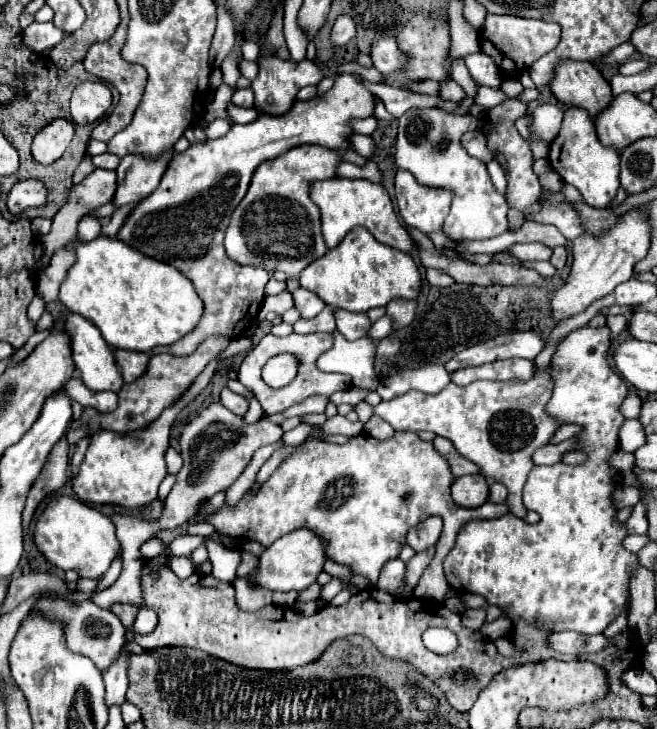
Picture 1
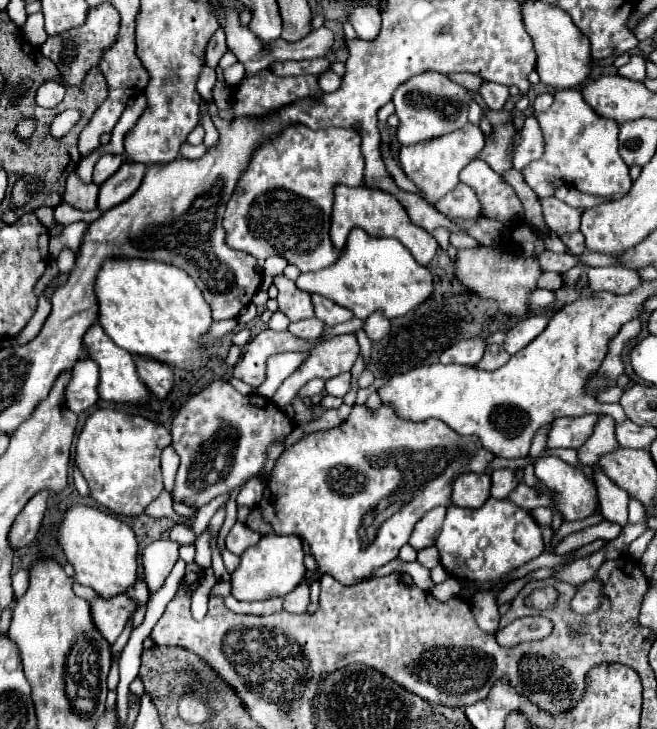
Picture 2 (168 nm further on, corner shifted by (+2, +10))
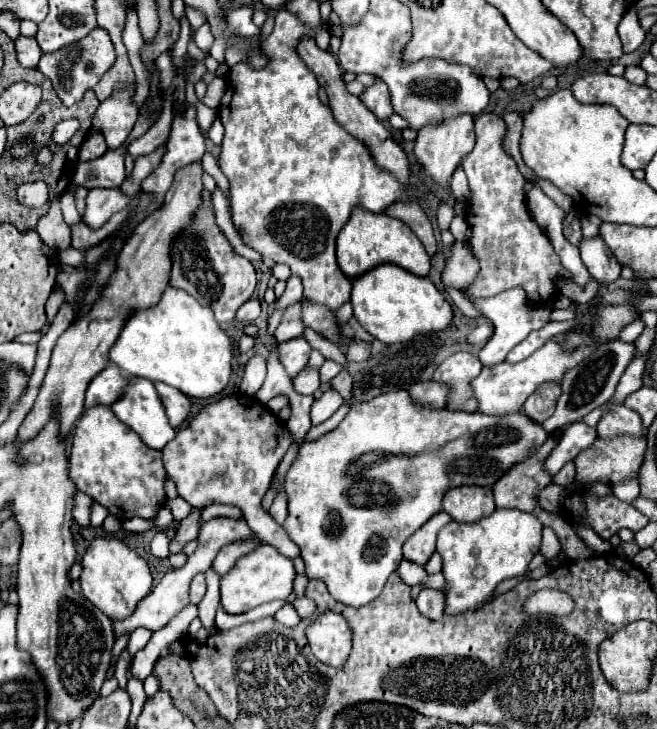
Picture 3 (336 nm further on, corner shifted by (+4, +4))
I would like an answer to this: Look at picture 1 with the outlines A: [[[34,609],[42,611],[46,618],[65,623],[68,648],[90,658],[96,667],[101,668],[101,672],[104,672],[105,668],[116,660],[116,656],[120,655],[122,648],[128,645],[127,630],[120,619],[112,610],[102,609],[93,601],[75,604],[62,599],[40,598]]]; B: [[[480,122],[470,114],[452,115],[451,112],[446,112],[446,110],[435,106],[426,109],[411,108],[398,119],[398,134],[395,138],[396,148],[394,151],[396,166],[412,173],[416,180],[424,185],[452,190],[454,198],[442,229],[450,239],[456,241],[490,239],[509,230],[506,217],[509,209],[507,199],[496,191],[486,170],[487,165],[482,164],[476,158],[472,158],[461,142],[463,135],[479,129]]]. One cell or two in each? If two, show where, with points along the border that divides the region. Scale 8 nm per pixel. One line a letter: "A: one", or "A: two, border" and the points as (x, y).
A: one
B: one

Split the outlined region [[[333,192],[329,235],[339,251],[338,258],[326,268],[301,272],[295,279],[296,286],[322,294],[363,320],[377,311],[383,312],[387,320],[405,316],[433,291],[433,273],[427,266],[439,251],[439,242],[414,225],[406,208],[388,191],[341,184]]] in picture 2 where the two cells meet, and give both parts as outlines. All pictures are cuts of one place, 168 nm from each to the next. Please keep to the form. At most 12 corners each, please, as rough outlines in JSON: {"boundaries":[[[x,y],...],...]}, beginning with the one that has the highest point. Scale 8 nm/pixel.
{"boundaries":[[[334,187],[329,235],[343,249],[352,228],[396,238],[417,263],[439,251],[392,193]],[[352,228],[300,290],[366,320],[405,316],[433,273],[396,238]]]}

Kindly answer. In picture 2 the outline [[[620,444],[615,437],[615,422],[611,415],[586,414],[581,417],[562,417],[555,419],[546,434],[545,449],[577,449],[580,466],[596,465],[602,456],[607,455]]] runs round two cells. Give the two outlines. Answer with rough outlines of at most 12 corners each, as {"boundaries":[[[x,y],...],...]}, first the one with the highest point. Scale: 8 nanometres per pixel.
{"boundaries":[[[600,413],[578,448],[580,466],[596,465],[620,444],[611,415]],[[598,414],[555,419],[545,449],[577,449]]]}

